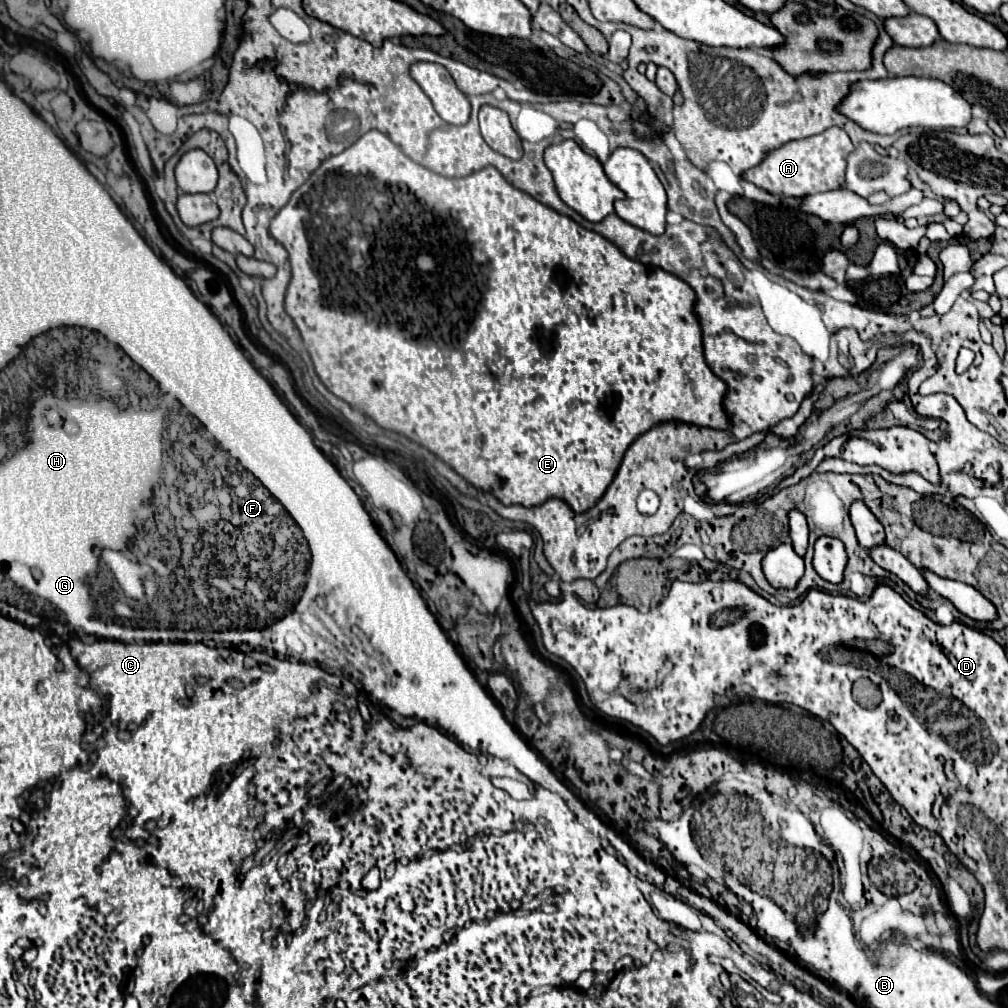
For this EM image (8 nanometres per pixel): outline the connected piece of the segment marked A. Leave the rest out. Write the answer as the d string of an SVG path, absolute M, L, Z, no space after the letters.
M831 126L821 134L791 140L771 152L761 160L761 164L743 172L747 182L753 182L757 188L763 188L771 194L779 196L807 196L809 192L829 190L843 186L845 174L845 156L853 150L853 142L849 140L847 132L839 126Z

